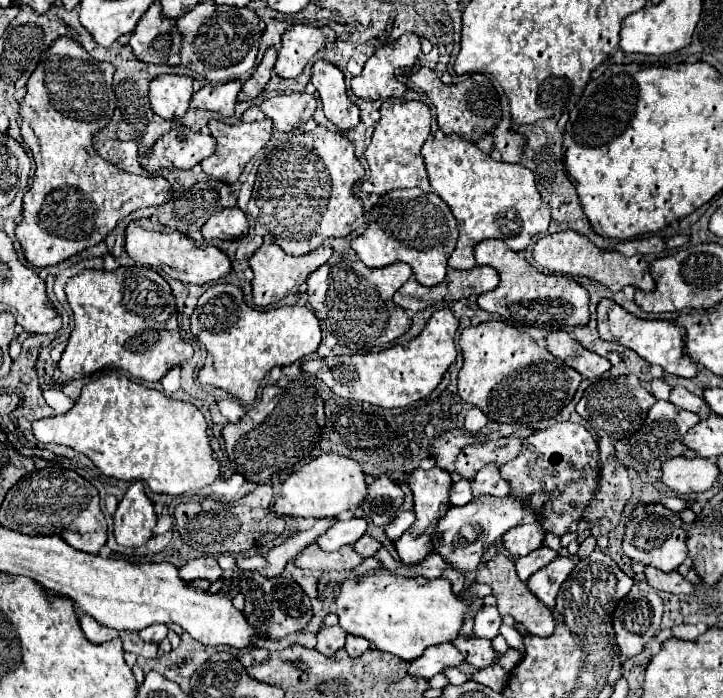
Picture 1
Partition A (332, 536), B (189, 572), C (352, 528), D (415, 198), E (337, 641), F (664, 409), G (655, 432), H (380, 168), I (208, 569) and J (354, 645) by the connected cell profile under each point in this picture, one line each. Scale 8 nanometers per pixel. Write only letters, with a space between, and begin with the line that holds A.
A C
B I
D
E
F G
H
J

